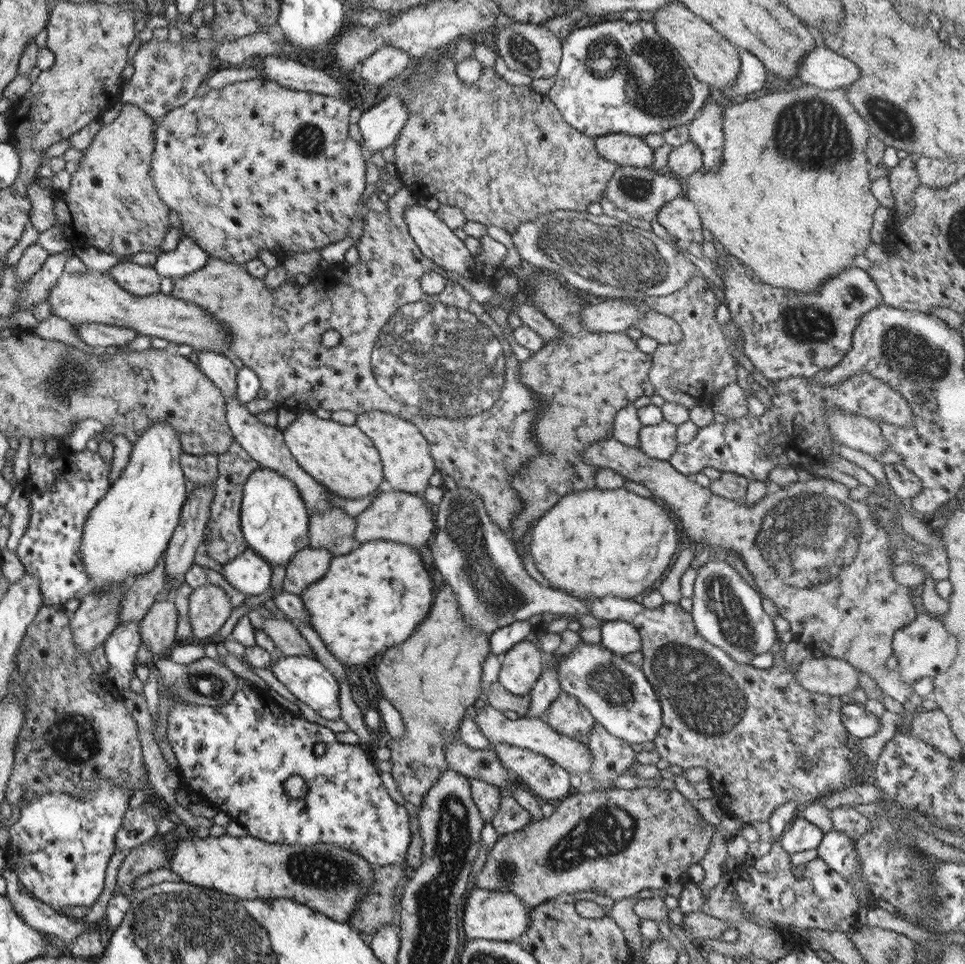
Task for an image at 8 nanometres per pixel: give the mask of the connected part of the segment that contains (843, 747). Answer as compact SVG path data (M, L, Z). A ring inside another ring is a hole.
M607 596L601 599L595 597L583 597L579 602L587 604L590 608L590 614L601 621L622 620L633 625L637 629L640 638L640 650L642 652L643 662L641 664L642 673L646 676L648 683L652 686L655 696L661 707L661 726L657 736L650 743L650 748L655 748L659 758L667 760L670 764L680 766L682 769L691 769L700 766L705 768L709 774L709 782L716 790L717 802L722 814L729 818L739 818L745 824L754 824L756 822L766 822L769 815L776 806L783 802L795 801L801 806L809 804L814 798L826 795L830 791L841 790L855 785L851 783L853 776L858 776L863 781L863 777L853 773L853 764L857 764L859 753L855 751L855 744L848 732L845 730L841 721L839 721L839 710L844 699L840 697L829 696L828 694L814 693L804 689L794 677L795 666L791 664L779 664L768 667L767 669L755 668L751 665L737 664L731 660L720 648L709 644L703 640L702 636L697 634L693 621L689 613L684 612L677 603L664 603L655 609L644 608L640 603L632 600L624 600L619 597Z

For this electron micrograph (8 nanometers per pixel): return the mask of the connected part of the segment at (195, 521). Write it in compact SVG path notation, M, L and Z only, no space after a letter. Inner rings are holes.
M197 486L191 490L191 494L185 498L185 503L181 507L179 520L175 526L175 530L166 545L165 550L165 570L163 590L165 594L169 593L169 588L177 590L184 581L185 571L193 564L193 556L195 551L200 550L203 544L203 532L207 519L210 518L210 506L214 497L214 488L205 488L205 486ZM169 577L172 583L165 583L165 579Z

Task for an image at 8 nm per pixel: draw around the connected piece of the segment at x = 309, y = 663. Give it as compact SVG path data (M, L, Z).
M282 655L278 657L276 663L270 664L270 670L273 676L295 696L296 700L310 706L319 716L327 720L340 718L338 682L318 660L306 656Z

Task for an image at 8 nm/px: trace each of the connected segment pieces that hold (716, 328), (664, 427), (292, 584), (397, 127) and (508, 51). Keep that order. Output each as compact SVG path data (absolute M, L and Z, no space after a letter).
M693 268L692 276L684 284L683 288L669 293L667 296L649 296L643 300L643 303L657 313L662 313L672 318L680 328L682 337L679 342L671 344L658 344L653 351L652 363L648 370L648 379L653 385L654 392L664 401L676 402L688 410L695 405L709 406L714 394L727 383L733 382L734 359L728 352L728 342L722 334L720 325L714 318L715 308L721 304L713 290L709 290L703 276L696 268Z
M663 419L653 426L642 426L638 432L638 448L654 460L668 461L677 448L676 426Z
M309 546L294 552L284 566L285 576L281 589L299 597L305 588L309 588L309 584L315 584L323 576L332 557L327 549L314 549Z
M392 93L362 112L356 124L363 139L361 148L365 161L368 160L366 153L383 150L393 144L405 121L407 108L402 98Z
M514 22L511 25L493 30L496 39L496 55L503 59L511 70L526 74L531 78L554 76L561 57L562 42L543 25Z

